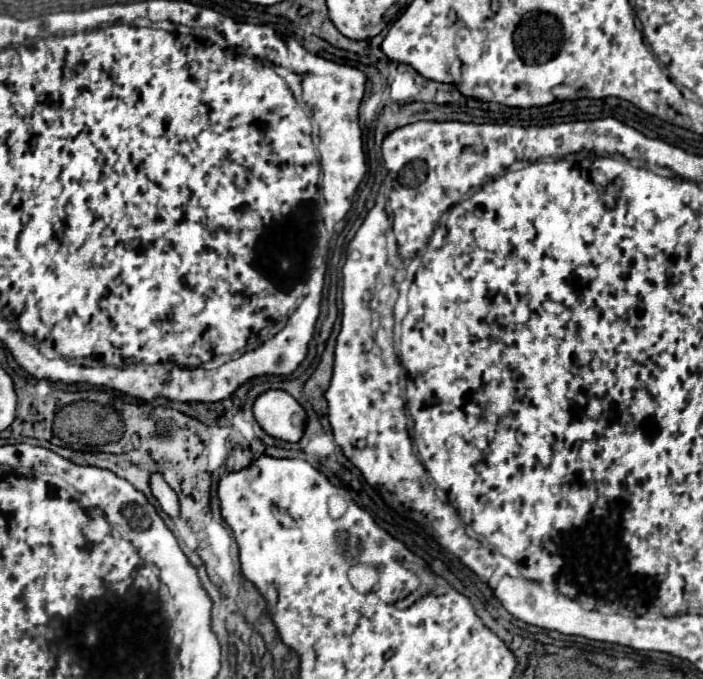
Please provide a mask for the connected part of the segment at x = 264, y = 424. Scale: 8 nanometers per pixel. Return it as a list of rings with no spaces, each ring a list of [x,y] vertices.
[[[265,391],[253,405],[259,427],[275,439],[295,443],[305,429],[305,411],[287,391]]]

